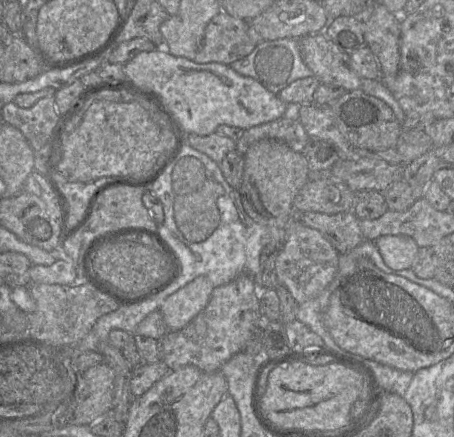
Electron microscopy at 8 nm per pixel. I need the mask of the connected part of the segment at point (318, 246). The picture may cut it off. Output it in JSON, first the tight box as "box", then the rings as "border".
{"box":[275,220,339,304],"border":[[[293,220],[286,227],[286,241],[276,257],[275,272],[280,285],[285,286],[298,304],[316,298],[333,280],[338,270],[339,252],[331,242],[318,230],[303,224],[300,220]]]}

